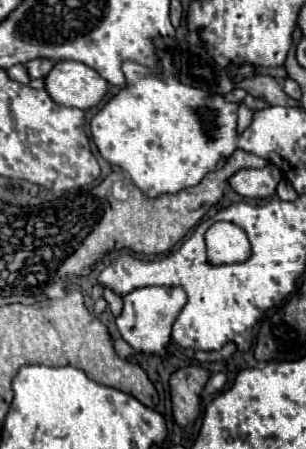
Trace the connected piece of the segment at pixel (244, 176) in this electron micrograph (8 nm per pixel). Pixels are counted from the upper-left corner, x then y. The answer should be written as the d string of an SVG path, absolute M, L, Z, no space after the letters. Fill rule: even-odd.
M267 164L265 168L259 168L259 170L245 168L245 170L235 172L229 178L229 184L241 196L265 200L265 198L275 196L275 190L277 190L277 184L281 182L281 178L283 176L279 174L279 170L273 164Z

